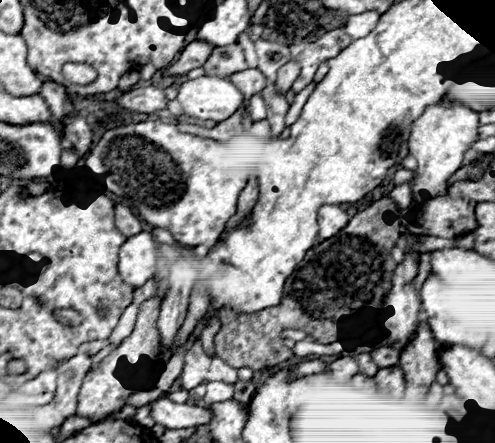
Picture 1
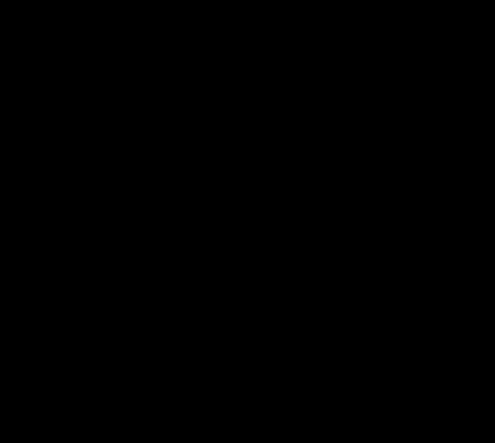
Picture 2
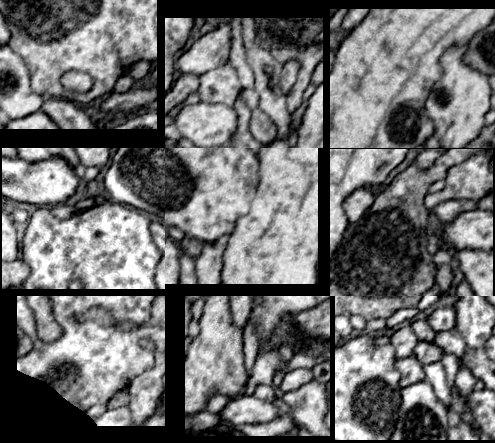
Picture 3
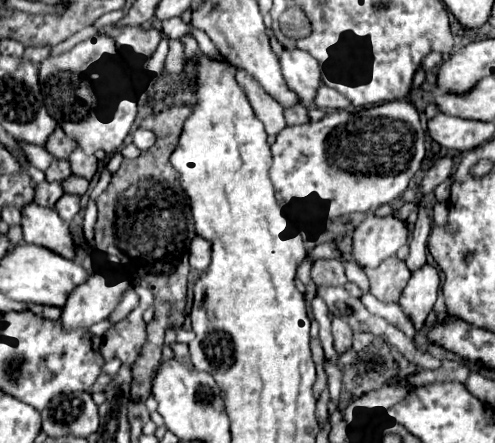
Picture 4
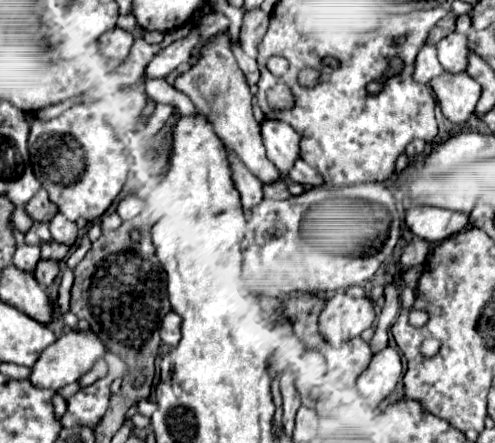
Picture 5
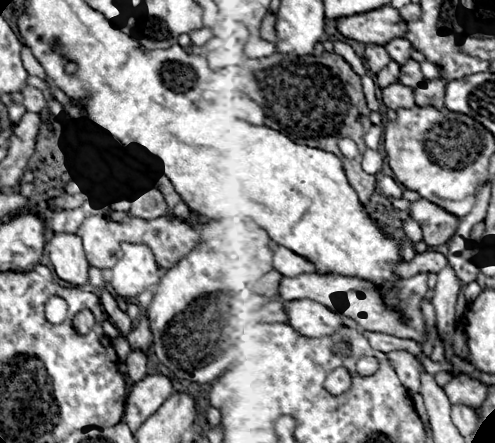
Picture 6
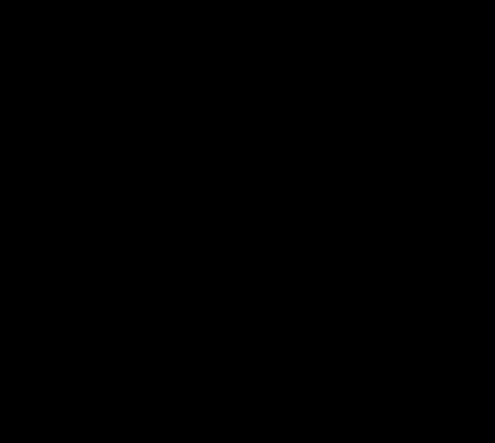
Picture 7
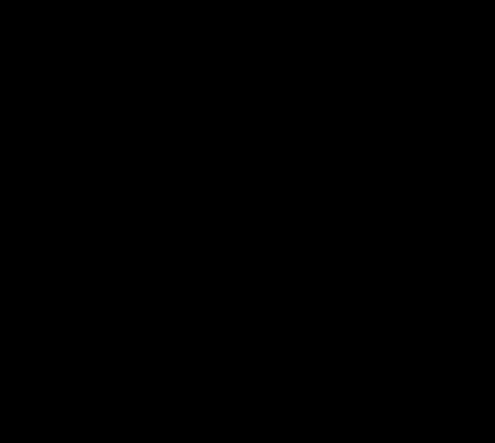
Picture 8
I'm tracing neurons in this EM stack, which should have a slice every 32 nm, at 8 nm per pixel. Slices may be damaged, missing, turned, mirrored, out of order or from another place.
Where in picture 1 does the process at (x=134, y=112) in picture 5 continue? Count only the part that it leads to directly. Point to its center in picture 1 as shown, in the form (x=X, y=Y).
(x=227, y=426)

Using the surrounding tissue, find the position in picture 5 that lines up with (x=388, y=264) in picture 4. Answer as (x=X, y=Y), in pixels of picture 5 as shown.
(x=350, y=346)

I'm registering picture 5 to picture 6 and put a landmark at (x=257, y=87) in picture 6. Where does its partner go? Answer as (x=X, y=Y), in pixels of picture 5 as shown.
(x=148, y=341)

